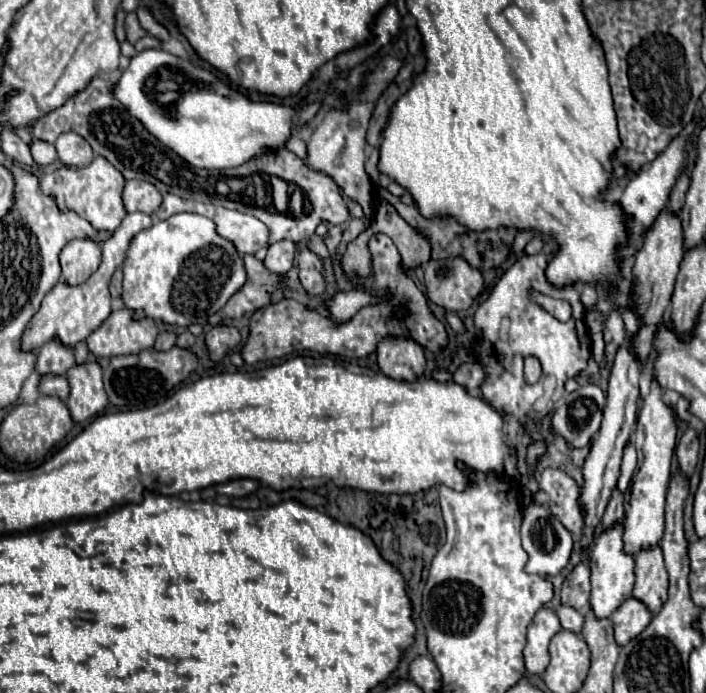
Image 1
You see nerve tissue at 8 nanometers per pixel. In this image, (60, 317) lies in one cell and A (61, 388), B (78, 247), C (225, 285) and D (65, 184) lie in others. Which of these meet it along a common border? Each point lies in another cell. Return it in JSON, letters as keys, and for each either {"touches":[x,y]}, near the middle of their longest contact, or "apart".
{"A":"apart","B":{"touches":[91,274]},"C":{"touches":[132,239]},"D":{"touches":[120,223]}}

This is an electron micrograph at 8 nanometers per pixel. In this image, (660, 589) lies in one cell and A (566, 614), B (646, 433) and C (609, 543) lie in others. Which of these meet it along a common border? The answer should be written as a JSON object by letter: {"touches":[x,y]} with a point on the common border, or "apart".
{"A":"apart","B":{"touches":[646,547]},"C":{"touches":[634,575]}}

